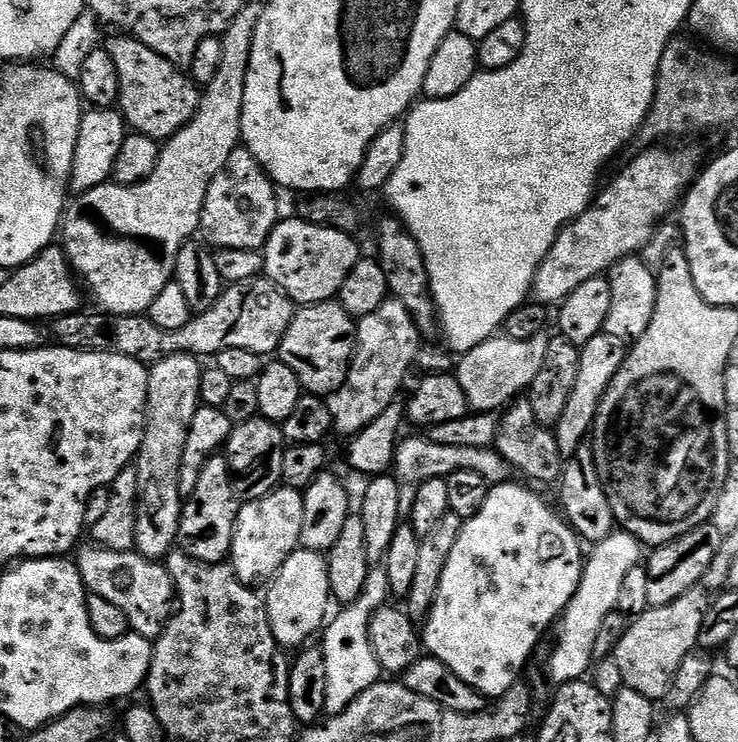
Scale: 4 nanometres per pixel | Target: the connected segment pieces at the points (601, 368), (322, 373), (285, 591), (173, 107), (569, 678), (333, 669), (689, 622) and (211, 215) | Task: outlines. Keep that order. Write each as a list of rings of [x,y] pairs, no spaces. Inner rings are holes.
[[[604,331],[599,332],[594,338],[590,338],[590,342],[586,342],[580,348],[578,382],[574,382],[574,390],[570,390],[570,398],[566,402],[566,410],[562,410],[562,418],[554,426],[561,457],[567,458],[570,454],[574,454],[574,450],[589,439],[592,424],[598,414],[600,399],[604,397],[608,383],[622,366],[625,355],[625,341],[614,338]]]
[[[338,302],[310,304],[293,315],[280,343],[278,358],[298,374],[305,393],[328,398],[346,382],[356,342],[356,325],[357,321]]]
[[[300,548],[292,552],[290,558],[286,558],[286,562],[282,562],[267,588],[264,609],[268,612],[270,630],[274,638],[285,650],[303,649],[311,641],[308,639],[316,631],[317,635],[326,624],[324,611],[327,610],[328,604],[330,605],[332,594],[327,559],[319,552]]]
[[[112,34],[106,47],[110,58],[114,58],[114,67],[118,69],[118,111],[124,117],[125,125],[133,133],[149,136],[158,142],[169,140],[196,113],[201,93],[196,81],[133,36]]]
[[[613,530],[591,551],[592,553],[587,553],[578,590],[574,598],[570,598],[570,602],[564,608],[564,613],[560,615],[554,628],[556,645],[553,646],[552,657],[548,660],[548,676],[556,686],[570,684],[573,680],[589,675],[594,664],[592,655],[594,641],[598,638],[598,629],[606,619],[606,614],[616,611],[618,589],[622,586],[626,574],[630,574],[632,568],[641,567],[646,556],[645,545],[623,530]]]
[[[372,566],[368,569],[366,586],[362,586],[362,594],[352,604],[345,604],[339,609],[336,617],[327,621],[323,629],[322,647],[326,660],[326,696],[324,698],[324,712],[335,714],[346,710],[354,698],[358,698],[370,686],[374,686],[382,676],[382,669],[378,658],[374,658],[374,650],[370,646],[368,627],[372,615],[377,608],[385,607],[389,603],[388,579],[386,570],[382,566]]]
[[[697,586],[674,598],[674,602],[657,608],[649,607],[648,611],[635,617],[625,627],[624,636],[616,643],[614,653],[623,687],[642,694],[650,701],[663,701],[671,679],[683,660],[697,651],[709,603],[709,593]]]
[[[243,146],[235,148],[226,158],[226,164],[210,182],[210,190],[206,190],[206,202],[202,206],[202,218],[198,229],[205,245],[213,249],[230,248],[232,250],[254,250],[261,251],[264,243],[270,238],[274,226],[281,219],[280,204],[276,201],[277,185],[273,184],[272,179],[265,174],[264,167],[250,154],[250,150]]]

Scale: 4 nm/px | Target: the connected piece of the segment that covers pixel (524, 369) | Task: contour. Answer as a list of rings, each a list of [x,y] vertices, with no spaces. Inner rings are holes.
[[[497,334],[492,339],[482,342],[482,346],[474,346],[474,350],[463,353],[454,369],[454,375],[462,386],[462,394],[466,394],[466,402],[472,412],[494,412],[499,413],[508,407],[513,400],[521,394],[527,393],[529,386],[534,382],[538,370],[542,368],[542,362],[546,360],[549,337],[539,334],[526,338],[524,341],[515,340],[505,334]]]

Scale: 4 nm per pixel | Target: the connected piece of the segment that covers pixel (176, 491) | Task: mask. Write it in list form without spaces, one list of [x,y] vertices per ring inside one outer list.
[[[178,352],[162,358],[158,363],[148,368],[148,409],[144,412],[144,433],[140,449],[136,451],[134,457],[134,467],[136,470],[136,517],[134,518],[134,542],[136,543],[135,551],[142,553],[148,560],[159,561],[173,549],[177,543],[176,535],[180,529],[180,510],[182,507],[182,485],[180,483],[180,467],[184,461],[184,446],[188,437],[188,430],[192,425],[192,420],[196,417],[197,408],[201,407],[200,402],[200,373],[202,364],[195,356],[188,352]]]

